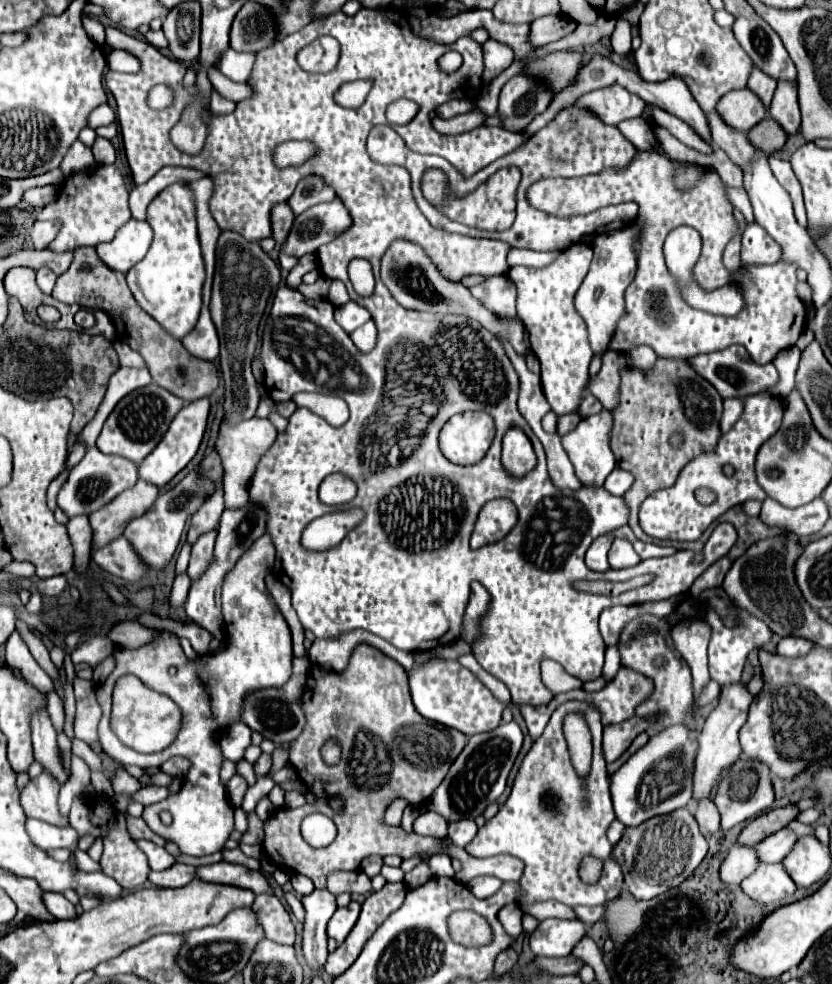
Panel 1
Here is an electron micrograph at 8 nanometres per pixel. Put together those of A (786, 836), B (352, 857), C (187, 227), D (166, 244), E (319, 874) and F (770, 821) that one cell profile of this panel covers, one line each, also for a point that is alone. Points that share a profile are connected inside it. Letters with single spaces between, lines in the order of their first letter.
A
B E
C D
F

